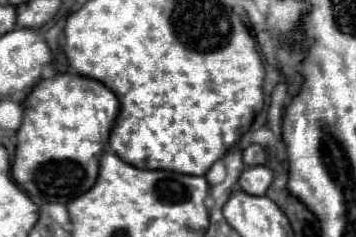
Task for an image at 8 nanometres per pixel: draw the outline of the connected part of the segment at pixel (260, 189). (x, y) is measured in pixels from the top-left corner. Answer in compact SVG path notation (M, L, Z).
M266 165L246 167L238 179L238 187L248 195L266 195L272 179L274 179L274 173Z

